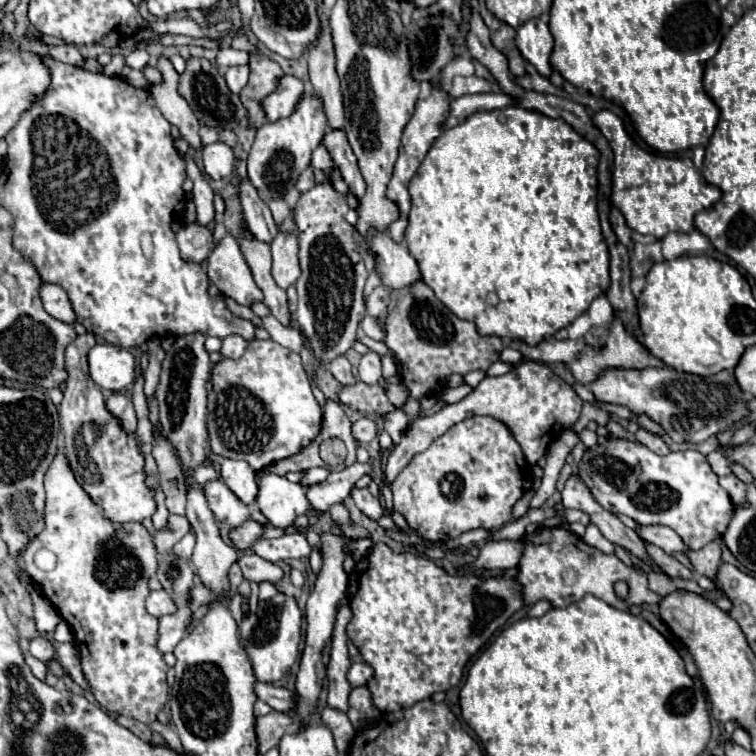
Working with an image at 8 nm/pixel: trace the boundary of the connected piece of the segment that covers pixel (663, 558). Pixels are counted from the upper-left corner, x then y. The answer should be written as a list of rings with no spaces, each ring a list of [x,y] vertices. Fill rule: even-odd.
[[[646,543],[646,551],[648,551],[650,559],[652,559],[664,573],[668,573],[670,577],[686,577],[686,579],[692,577],[690,569],[686,569],[686,567],[684,567],[678,559],[674,559],[672,555],[666,555],[660,547],[654,547],[652,543]]]

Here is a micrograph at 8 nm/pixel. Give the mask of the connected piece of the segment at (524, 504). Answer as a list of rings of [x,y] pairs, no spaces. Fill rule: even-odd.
[[[532,489],[530,491],[526,491],[526,495],[522,495],[522,499],[518,499],[518,503],[514,505],[514,509],[512,509],[512,517],[514,519],[520,519],[520,517],[524,517],[526,515],[526,511],[530,509],[528,505],[530,505],[530,499],[532,499]]]

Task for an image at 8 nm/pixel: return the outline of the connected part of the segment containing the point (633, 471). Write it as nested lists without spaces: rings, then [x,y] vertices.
[[[610,439],[604,445],[590,447],[584,453],[578,469],[580,479],[590,487],[592,495],[604,509],[618,515],[628,515],[640,525],[666,525],[674,529],[690,549],[702,549],[706,543],[722,537],[734,513],[730,495],[718,485],[718,477],[710,469],[706,457],[694,449],[660,457],[638,441]]]

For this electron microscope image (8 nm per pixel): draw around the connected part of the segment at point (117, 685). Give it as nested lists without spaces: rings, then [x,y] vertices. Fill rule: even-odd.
[[[58,455],[58,457],[54,459],[54,463],[50,465],[50,469],[48,469],[48,473],[46,473],[44,485],[46,485],[46,523],[44,523],[42,535],[38,535],[38,539],[34,539],[34,541],[28,545],[26,553],[24,553],[26,573],[28,573],[30,579],[34,581],[36,589],[38,589],[46,599],[50,599],[50,603],[56,607],[56,611],[62,615],[62,619],[72,627],[76,647],[80,649],[80,665],[84,667],[84,677],[86,677],[86,681],[90,683],[90,688],[92,693],[94,693],[94,697],[96,697],[96,701],[102,705],[103,709],[108,709],[110,713],[116,711],[116,713],[120,713],[120,715],[138,719],[138,721],[142,721],[142,723],[154,723],[154,721],[158,719],[158,713],[164,709],[164,705],[166,705],[166,701],[168,701],[168,685],[166,685],[168,665],[164,663],[164,655],[162,655],[162,653],[158,651],[158,647],[156,647],[156,641],[158,641],[158,619],[152,617],[152,615],[146,611],[146,607],[144,607],[144,599],[146,599],[146,595],[150,593],[150,589],[148,589],[148,579],[156,573],[156,567],[158,567],[158,563],[156,563],[156,549],[154,549],[154,545],[152,545],[150,533],[144,529],[142,523],[122,523],[122,525],[118,525],[118,523],[106,521],[106,519],[102,517],[102,513],[98,511],[98,505],[94,505],[94,503],[88,499],[88,495],[82,491],[82,487],[76,483],[76,479],[74,479],[74,475],[72,475],[72,471],[70,471],[70,467],[68,467],[64,455]],[[38,549],[48,549],[48,551],[52,551],[52,553],[56,555],[56,567],[54,567],[52,571],[42,571],[42,569],[36,567],[34,555],[36,555]]]

